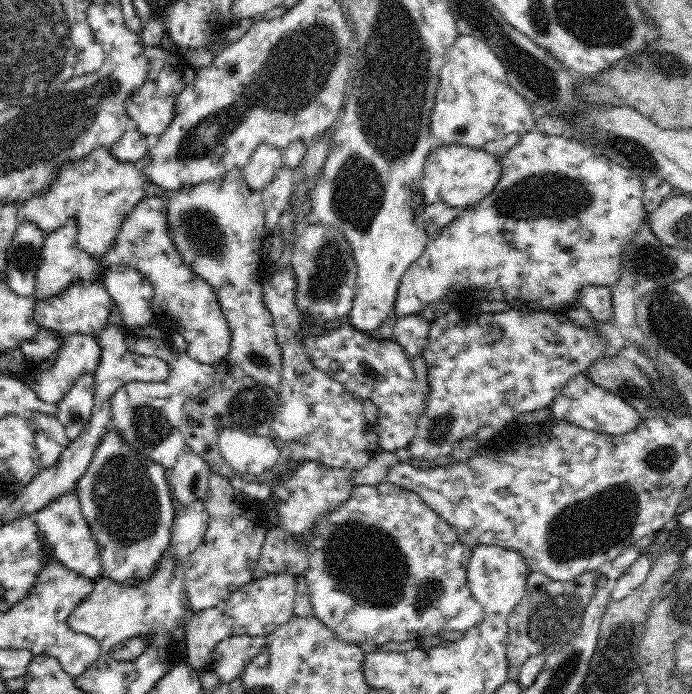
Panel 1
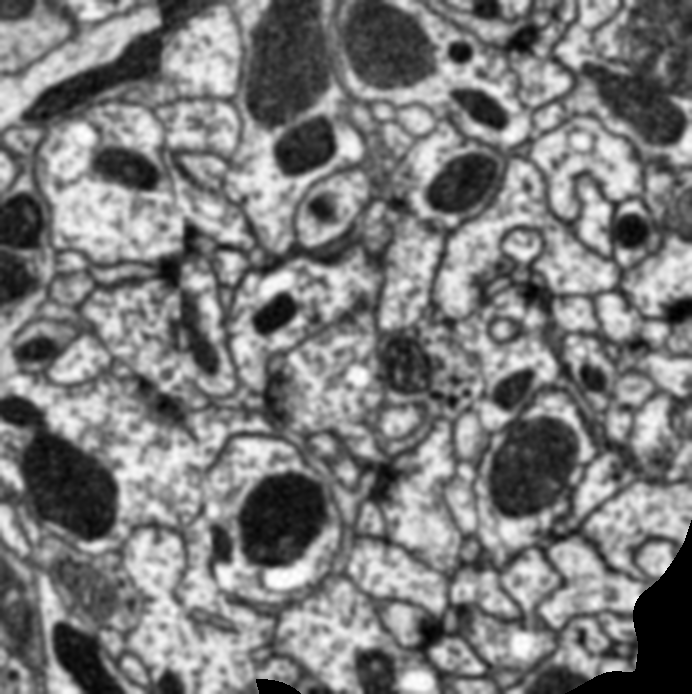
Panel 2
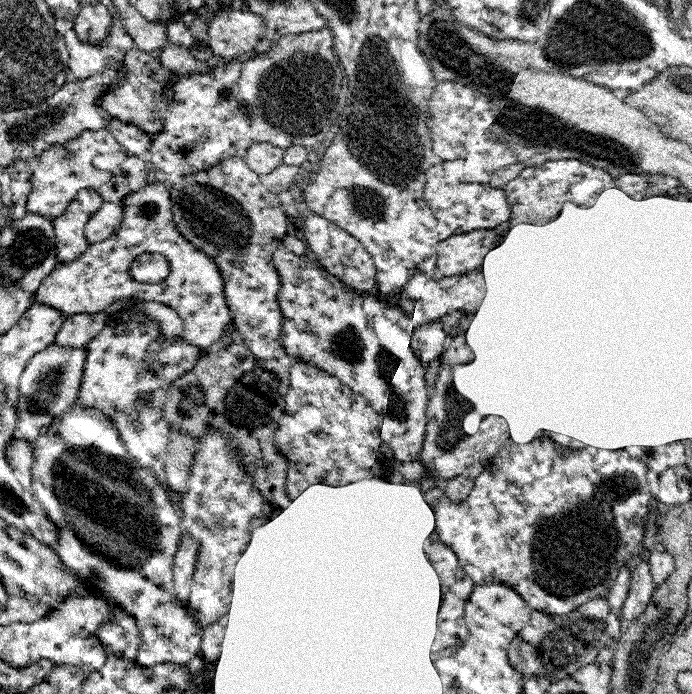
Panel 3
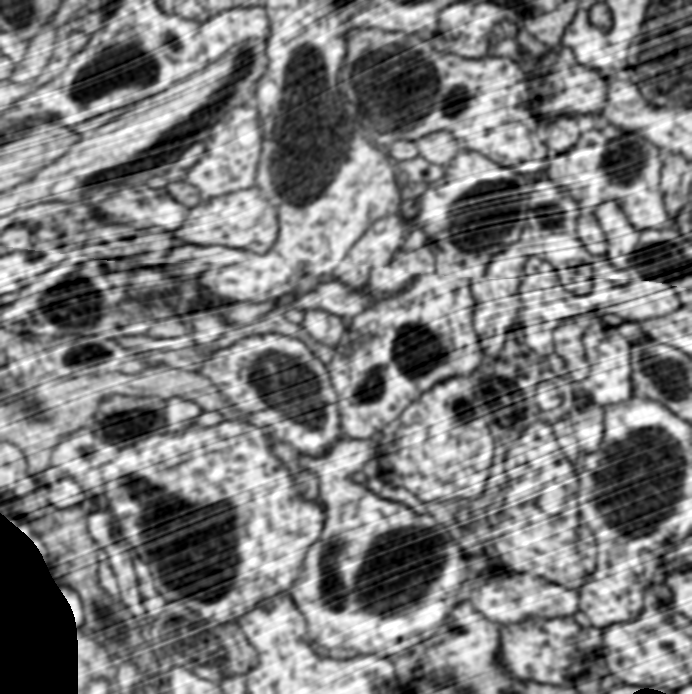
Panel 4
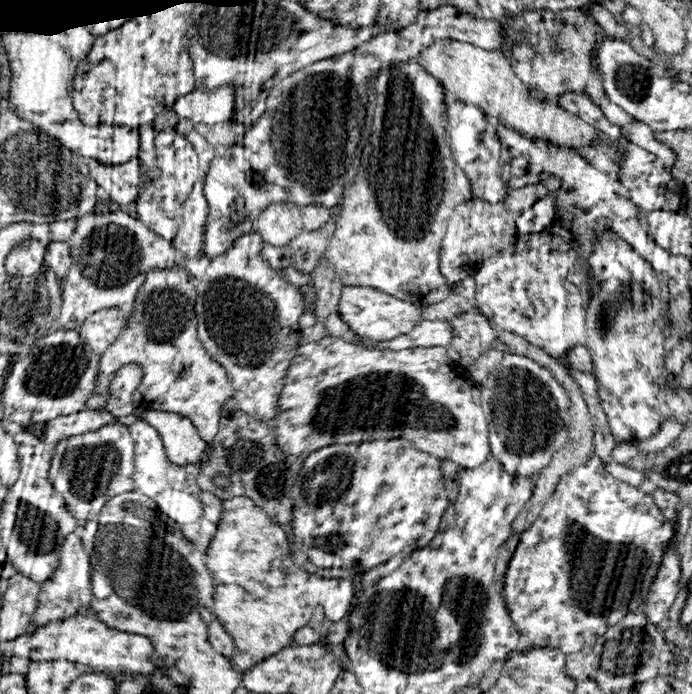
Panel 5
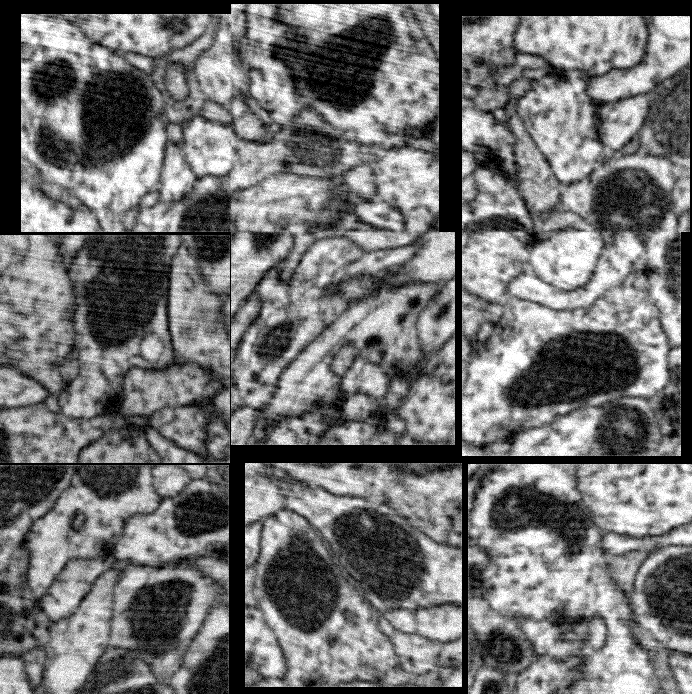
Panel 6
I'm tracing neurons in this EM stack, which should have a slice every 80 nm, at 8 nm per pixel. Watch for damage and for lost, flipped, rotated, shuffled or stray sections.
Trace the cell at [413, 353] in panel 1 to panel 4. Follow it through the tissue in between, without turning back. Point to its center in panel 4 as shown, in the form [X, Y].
[325, 329]

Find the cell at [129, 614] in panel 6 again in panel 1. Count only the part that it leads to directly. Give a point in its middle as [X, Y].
[74, 412]

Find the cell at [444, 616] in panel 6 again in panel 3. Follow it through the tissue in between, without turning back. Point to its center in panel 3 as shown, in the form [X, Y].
[260, 158]

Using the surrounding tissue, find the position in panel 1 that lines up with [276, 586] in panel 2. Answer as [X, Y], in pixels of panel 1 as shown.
[370, 627]

